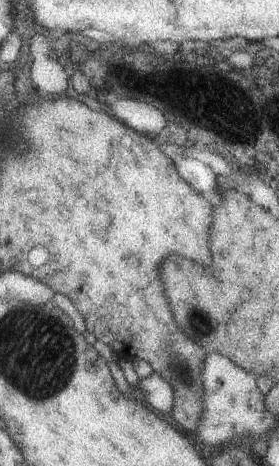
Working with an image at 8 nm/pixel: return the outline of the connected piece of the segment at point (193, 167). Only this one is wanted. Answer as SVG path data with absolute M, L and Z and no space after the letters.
M189 157L179 158L175 162L175 170L197 192L209 192L209 190L218 192L221 189L217 187L217 175L201 161Z

